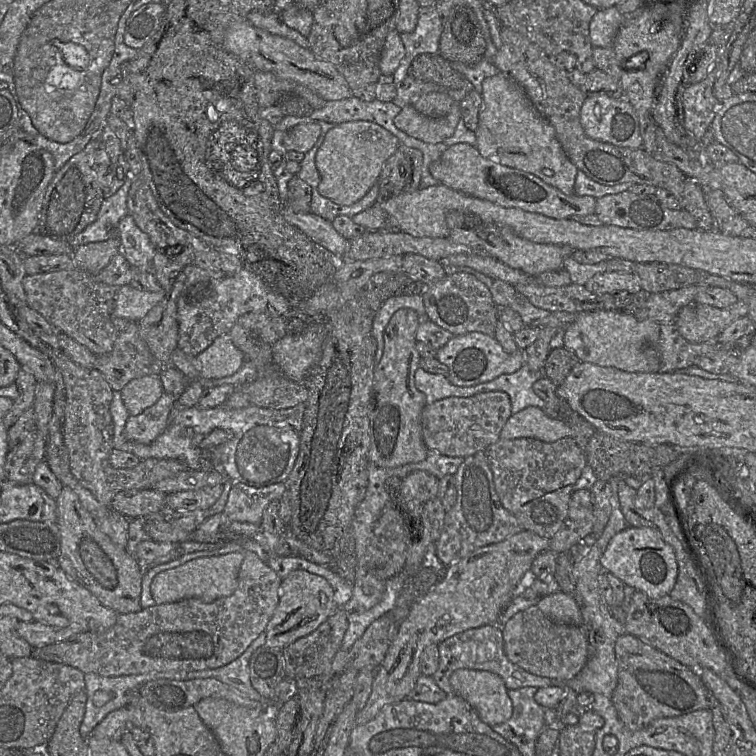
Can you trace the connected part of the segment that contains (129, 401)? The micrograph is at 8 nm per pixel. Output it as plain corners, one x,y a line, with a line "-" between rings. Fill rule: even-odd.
146,375
131,380
119,392
129,414
136,416
155,404
164,388
160,375

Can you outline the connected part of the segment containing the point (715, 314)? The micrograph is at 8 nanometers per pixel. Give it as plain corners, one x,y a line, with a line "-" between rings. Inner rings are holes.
741,300
721,309
693,302
680,309
674,324
690,343
712,342
730,323
747,314
748,305

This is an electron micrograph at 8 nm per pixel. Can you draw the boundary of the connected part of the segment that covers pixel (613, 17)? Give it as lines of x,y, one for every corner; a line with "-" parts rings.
616,6
598,9
589,24
589,35
593,47
613,47
614,39
626,16

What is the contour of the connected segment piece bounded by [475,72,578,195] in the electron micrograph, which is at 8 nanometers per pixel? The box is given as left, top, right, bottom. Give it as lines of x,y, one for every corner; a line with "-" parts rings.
499,72
483,81
481,94
482,107
475,131
480,154
504,166
534,174
564,194
574,194
578,169
563,150
554,127
534,107
523,88

